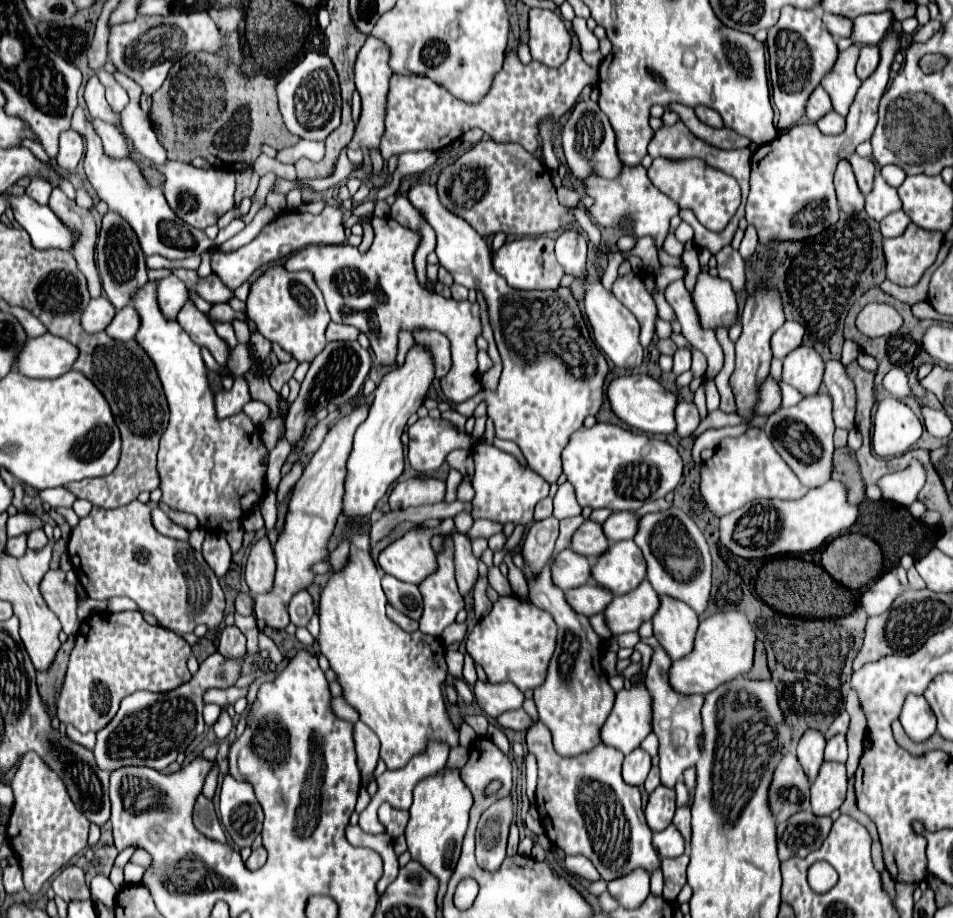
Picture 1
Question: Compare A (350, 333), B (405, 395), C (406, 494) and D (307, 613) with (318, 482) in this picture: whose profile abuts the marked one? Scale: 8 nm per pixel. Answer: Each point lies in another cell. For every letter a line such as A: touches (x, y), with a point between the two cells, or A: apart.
A: apart
B: touches (348, 456)
C: apart
D: touches (290, 601)

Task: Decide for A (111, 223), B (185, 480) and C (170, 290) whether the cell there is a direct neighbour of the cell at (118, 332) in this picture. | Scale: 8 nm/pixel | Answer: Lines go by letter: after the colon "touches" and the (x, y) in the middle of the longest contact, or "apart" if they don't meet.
A: touches (124, 307)
B: touches (140, 319)
C: apart

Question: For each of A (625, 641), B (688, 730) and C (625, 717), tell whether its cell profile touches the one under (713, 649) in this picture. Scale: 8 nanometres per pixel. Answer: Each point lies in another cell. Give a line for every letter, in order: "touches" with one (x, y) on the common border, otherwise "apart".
A: apart
B: touches (675, 689)
C: apart

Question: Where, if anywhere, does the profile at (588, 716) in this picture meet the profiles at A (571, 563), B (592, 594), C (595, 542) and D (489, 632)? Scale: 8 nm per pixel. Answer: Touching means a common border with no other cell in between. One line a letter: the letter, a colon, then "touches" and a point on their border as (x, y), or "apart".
A: touches (551, 570)
B: touches (572, 607)
C: touches (574, 533)
D: touches (556, 639)

